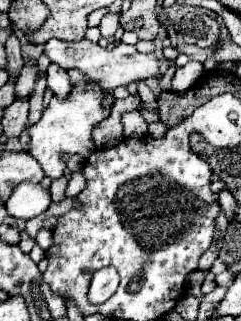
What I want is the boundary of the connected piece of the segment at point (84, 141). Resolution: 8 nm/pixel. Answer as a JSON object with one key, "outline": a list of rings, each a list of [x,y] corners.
{"outline":[[[83,77],[81,81],[77,81],[73,85],[67,99],[51,97],[39,123],[35,123],[29,129],[29,135],[31,135],[29,155],[33,155],[39,161],[39,165],[45,169],[47,177],[59,179],[63,175],[63,171],[67,169],[65,155],[79,153],[83,159],[87,159],[95,151],[91,133],[103,119],[107,119],[111,115],[111,107],[103,107],[103,93],[105,91],[101,89],[101,85],[97,81]]]}

